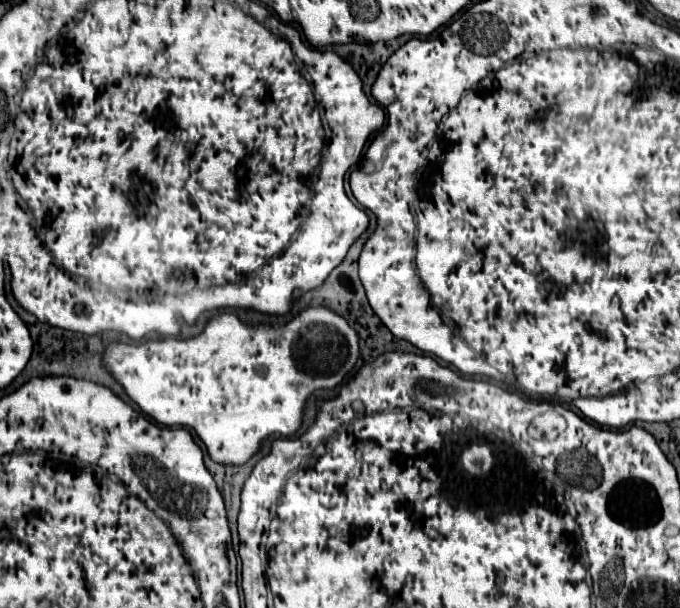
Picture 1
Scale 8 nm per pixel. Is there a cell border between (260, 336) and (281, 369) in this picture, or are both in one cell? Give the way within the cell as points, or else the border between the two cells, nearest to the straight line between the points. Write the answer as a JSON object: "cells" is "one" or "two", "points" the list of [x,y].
{"cells":"one","points":[[271,359]]}

